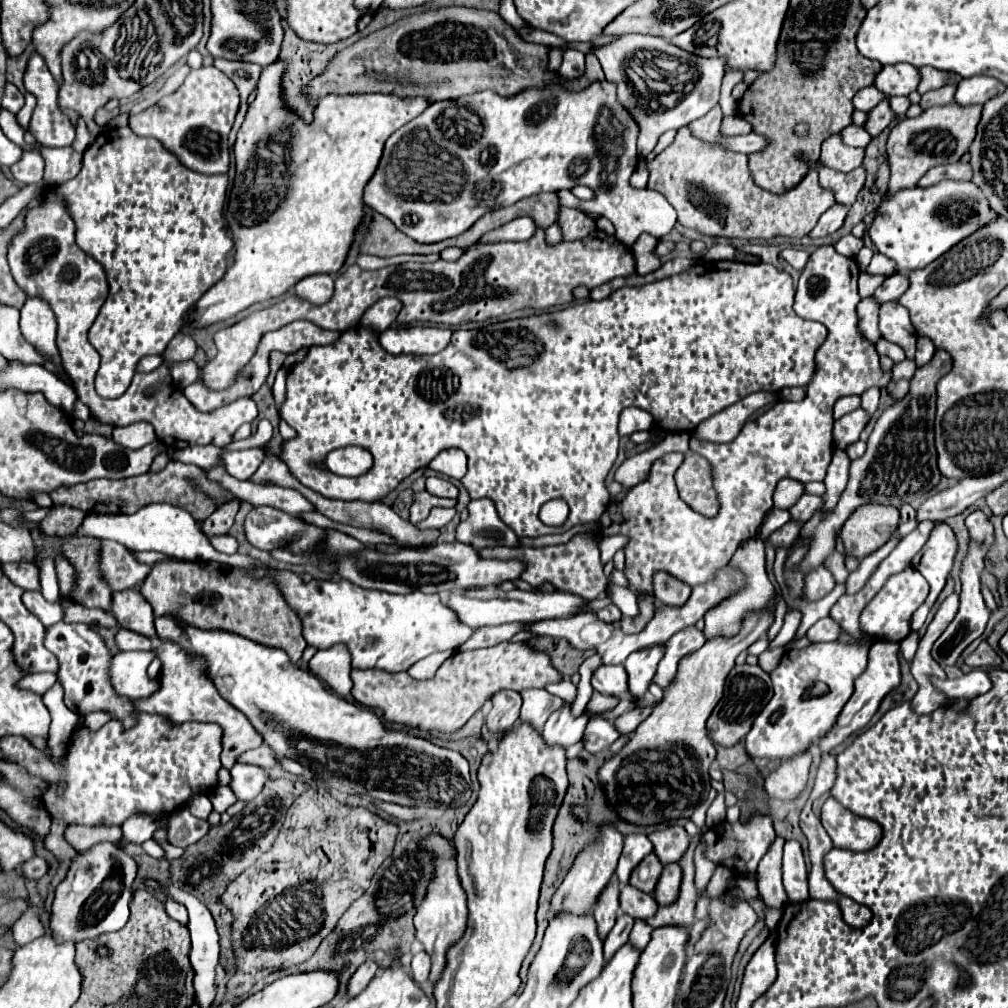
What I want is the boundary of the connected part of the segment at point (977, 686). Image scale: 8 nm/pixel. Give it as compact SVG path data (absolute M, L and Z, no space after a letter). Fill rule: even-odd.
M972 670L968 674L964 674L962 678L954 679L939 679L931 678L932 683L939 690L944 690L948 699L966 698L972 700L980 694L984 694L986 690L990 690L992 682L988 676L987 671Z

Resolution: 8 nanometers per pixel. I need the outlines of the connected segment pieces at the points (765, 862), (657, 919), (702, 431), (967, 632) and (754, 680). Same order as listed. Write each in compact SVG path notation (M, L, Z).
M778 838L774 846L768 850L768 854L758 864L758 892L766 906L772 906L776 910L782 910L784 904L788 904L788 896L782 886L782 844L784 840Z
M700 836L692 838L690 850L680 858L680 868L684 872L682 878L682 890L678 896L678 902L674 902L674 906L660 906L658 914L654 918L648 918L646 924L652 928L660 928L660 926L682 926L688 928L694 924L694 906L698 900L698 894L694 890L694 864L692 864L692 856L694 856L694 846L698 844Z
M754 392L748 394L746 398L742 398L740 402L732 404L730 408L706 418L702 424L698 424L698 428L694 430L694 434L702 440L708 442L730 442L732 438L738 436L738 432L742 430L742 426L746 424L746 420L760 408L764 408L766 404L774 402L778 396L772 392Z
M970 540L968 544L968 554L966 558L962 560L962 574L960 574L960 580L962 580L962 594L960 594L960 608L958 608L958 614L954 616L954 620L948 624L948 628L942 632L942 636L934 642L932 646L932 658L942 664L942 666L952 666L956 664L956 660L960 658L960 654L964 652L964 648L974 642L986 628L986 622L988 622L988 608L984 604L984 598L982 598L982 592L980 592L980 572L984 570L984 556L986 556L986 550L984 546L980 546L978 542Z
M750 664L734 666L728 680L730 682L726 686L726 698L718 702L712 716L708 718L710 738L714 740L714 744L720 744L720 746L738 744L750 732L754 718L762 712L762 708L768 704L768 700L774 694L772 692L772 680L760 666L750 666Z

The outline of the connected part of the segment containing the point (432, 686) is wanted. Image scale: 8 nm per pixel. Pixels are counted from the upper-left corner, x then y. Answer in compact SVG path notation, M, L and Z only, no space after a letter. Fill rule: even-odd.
M500 642L492 648L468 650L452 654L436 672L432 680L414 680L408 672L390 674L378 668L352 668L352 696L358 704L380 708L384 718L394 724L420 726L424 730L458 730L468 718L482 708L482 704L498 690L526 690L546 688L550 682L558 682L562 676L550 664L546 652L534 652L524 642Z

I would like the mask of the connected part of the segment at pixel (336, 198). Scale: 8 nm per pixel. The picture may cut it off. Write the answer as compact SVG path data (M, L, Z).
M278 60L262 70L256 100L250 104L246 120L238 130L234 144L236 180L226 214L232 238L236 240L236 260L222 282L214 284L188 314L188 324L192 326L208 326L238 314L256 302L278 298L304 276L338 272L354 242L354 234L364 222L364 188L378 168L384 142L390 134L414 120L432 104L420 96L400 98L394 94L328 94L324 104L316 108L314 120L306 124L284 104L284 70L284 60Z

